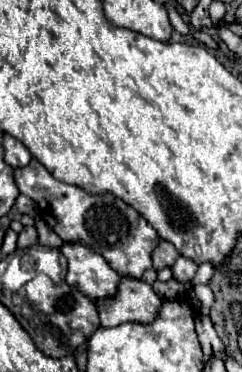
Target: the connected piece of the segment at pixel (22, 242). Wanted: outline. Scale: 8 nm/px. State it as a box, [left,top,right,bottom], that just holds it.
[18,227,38,249]

